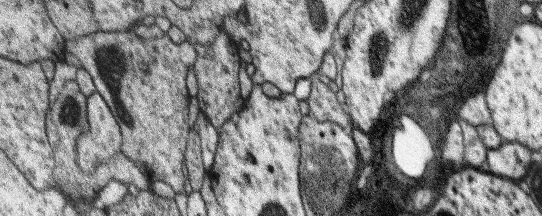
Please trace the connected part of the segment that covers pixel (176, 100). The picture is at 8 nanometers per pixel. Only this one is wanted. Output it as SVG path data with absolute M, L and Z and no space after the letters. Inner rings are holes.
M129 29L116 32L100 30L78 40L66 41L66 46L67 51L72 53L82 67L93 75L97 91L104 96L117 117L123 129L122 155L126 155L133 162L142 159L152 183L158 180L164 181L172 185L176 193L184 192L186 178L181 169L182 164L185 164L189 133L193 129L193 118L196 113L196 101L190 97L186 89L188 71L198 57L194 43L174 44L168 33L164 37L142 38ZM141 49L147 51L154 61L144 63Z

